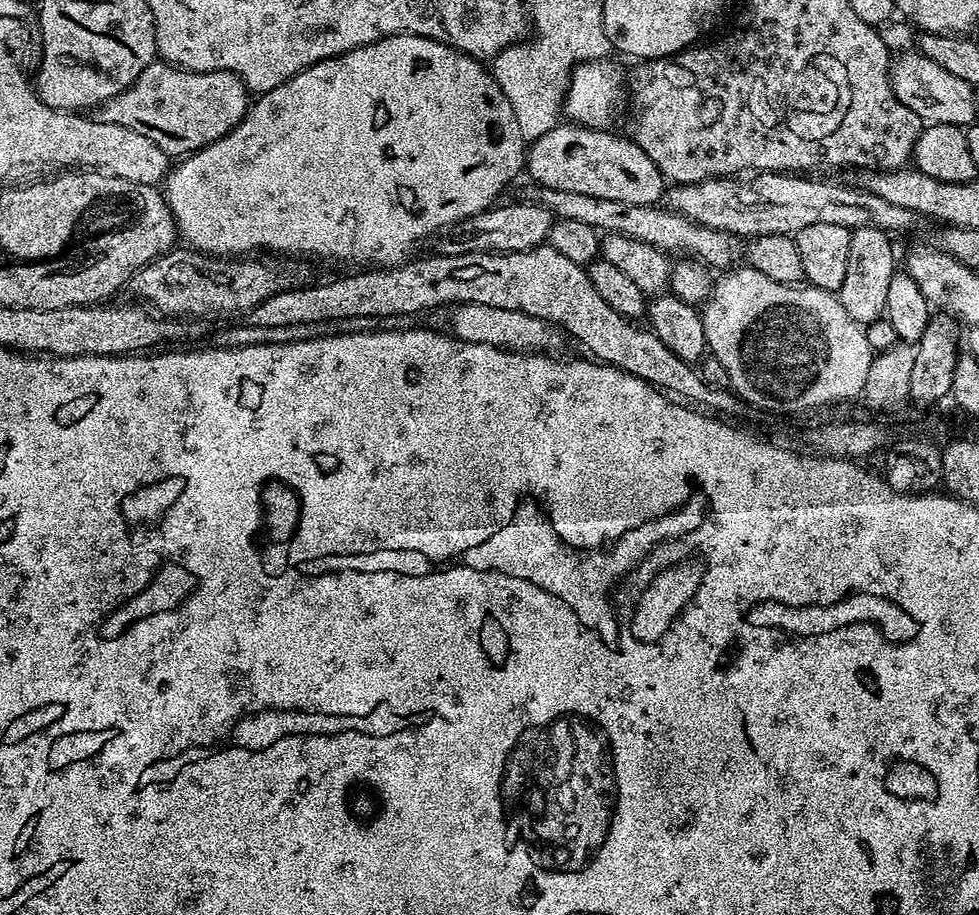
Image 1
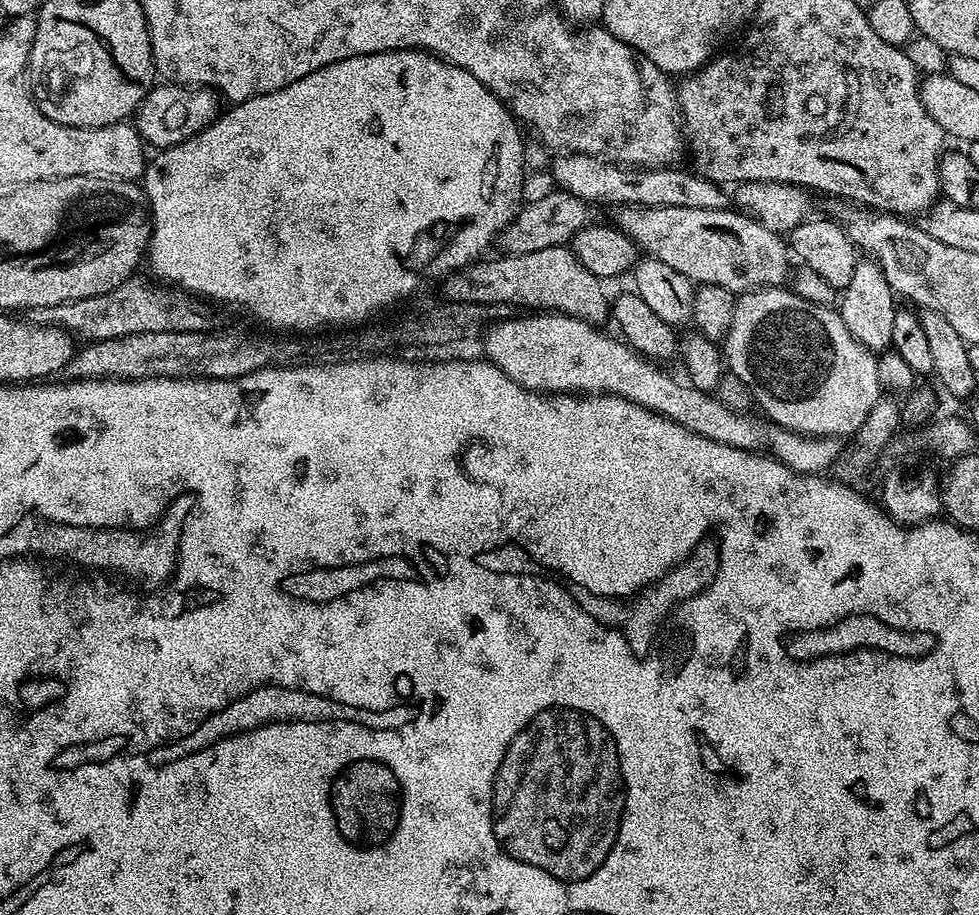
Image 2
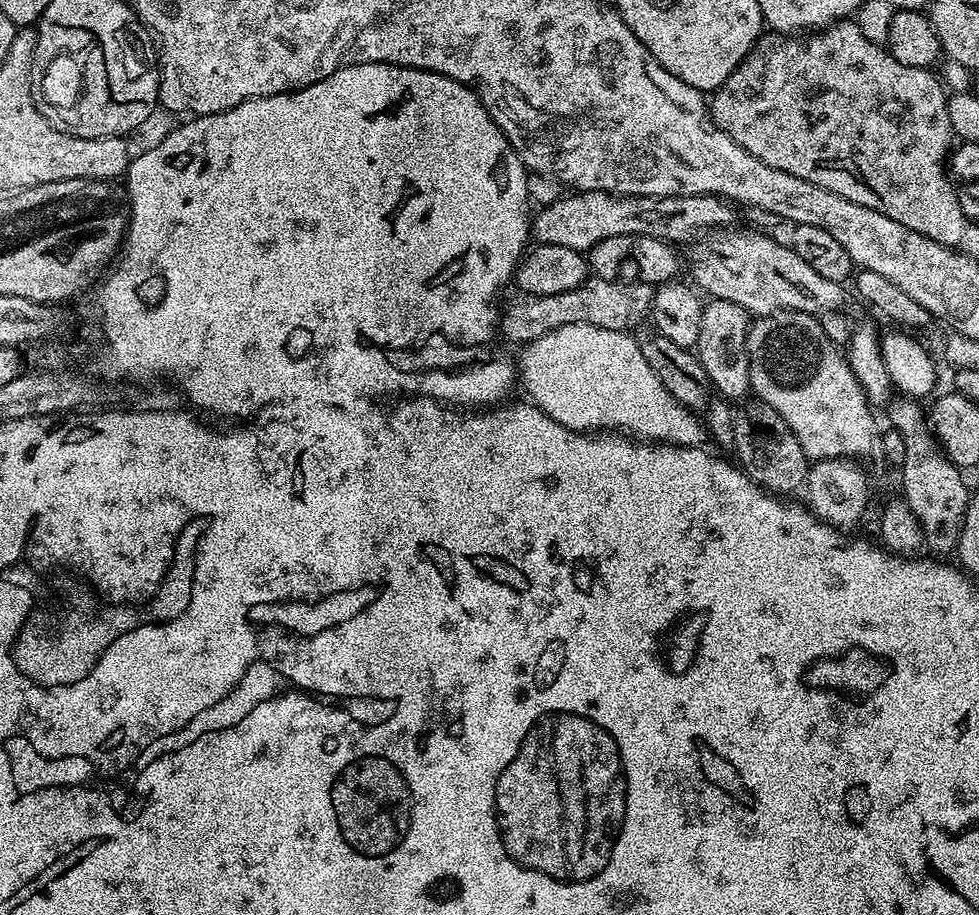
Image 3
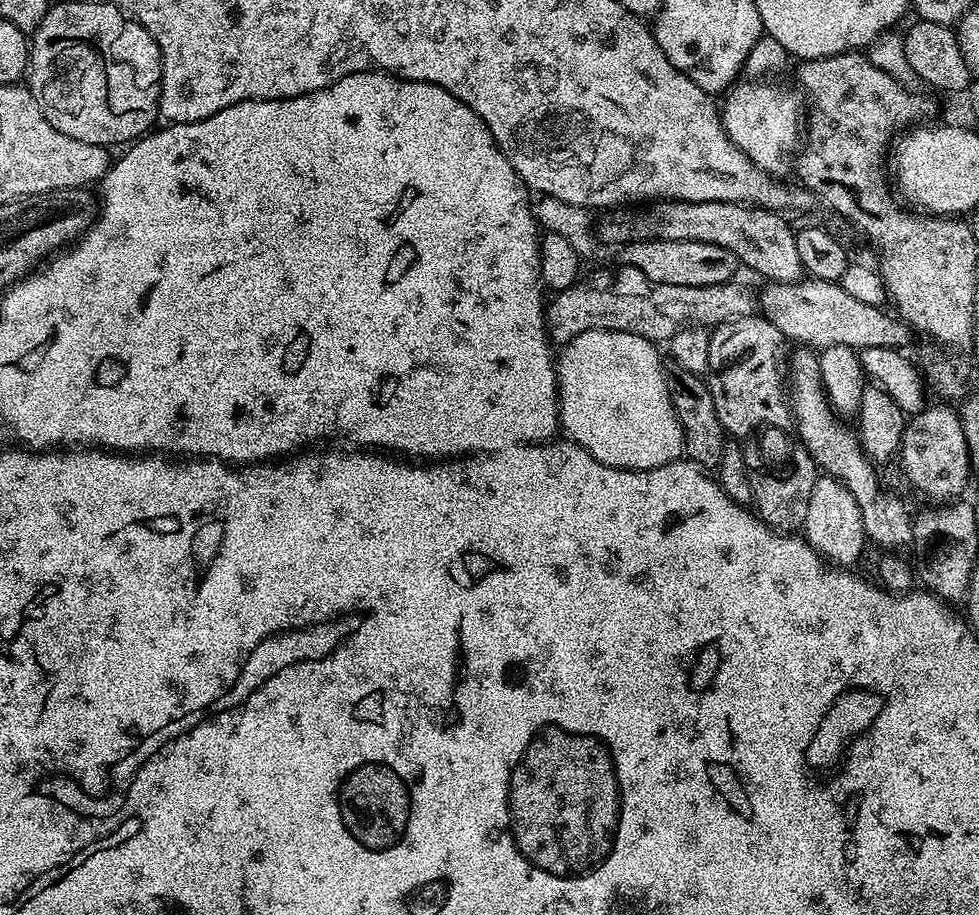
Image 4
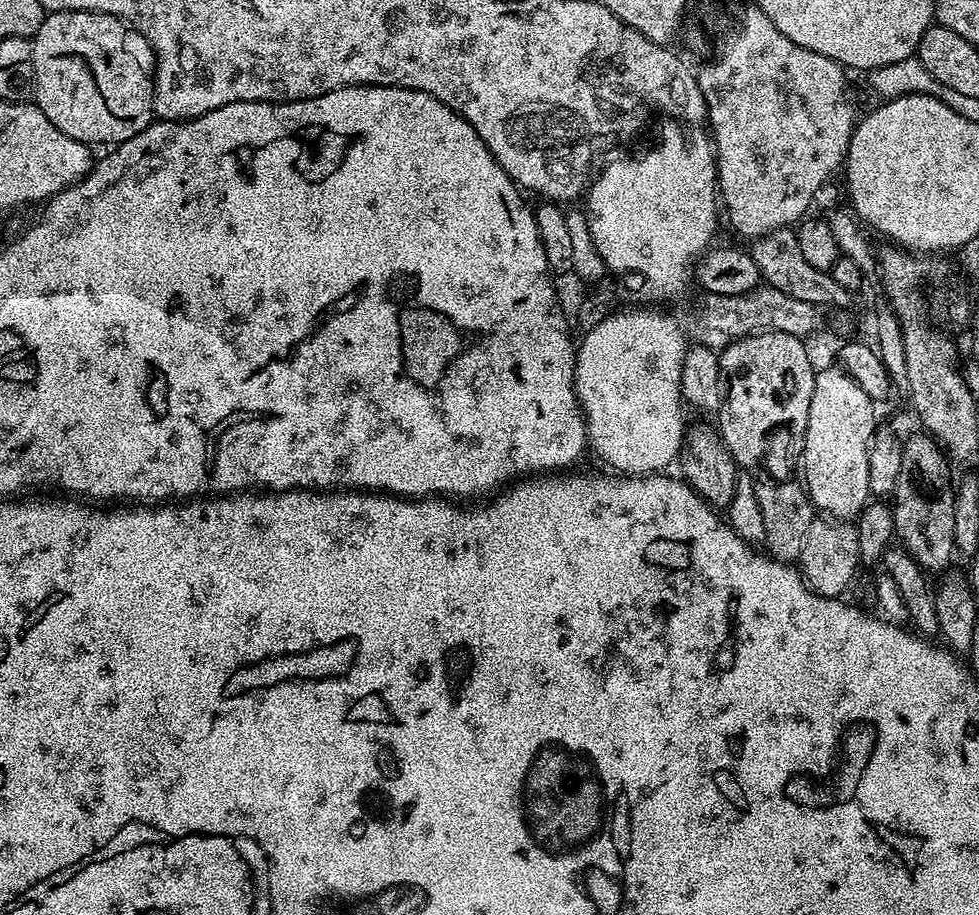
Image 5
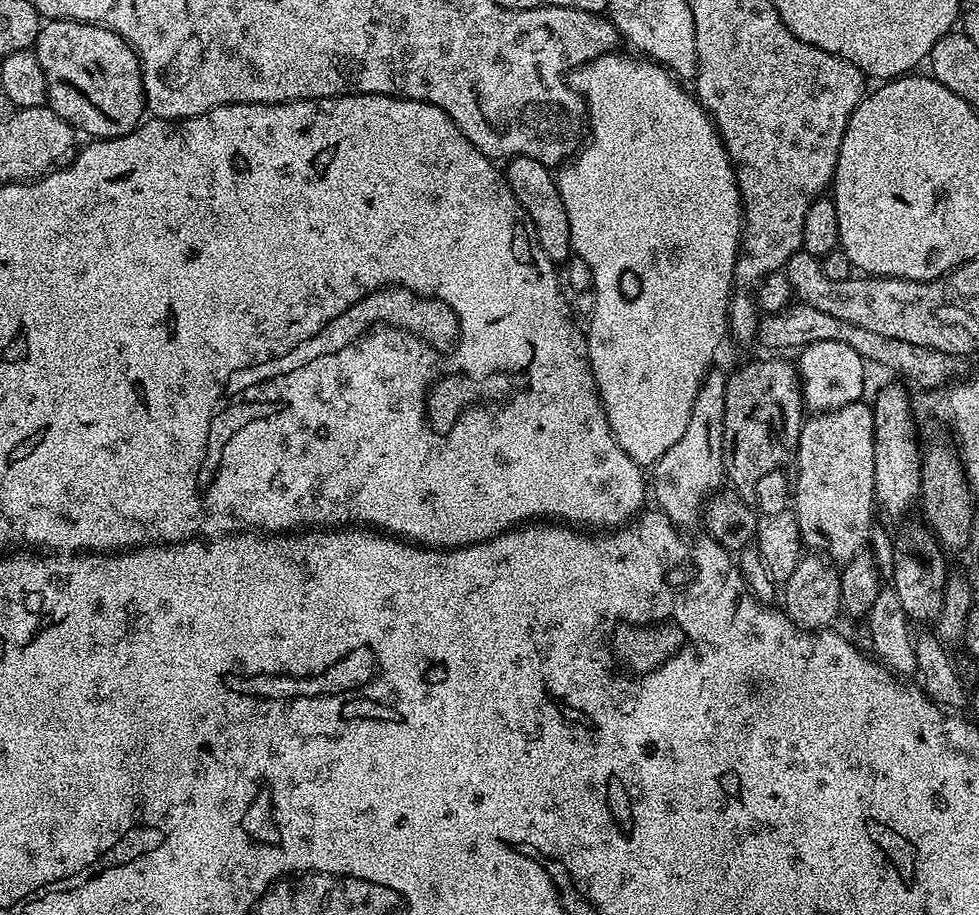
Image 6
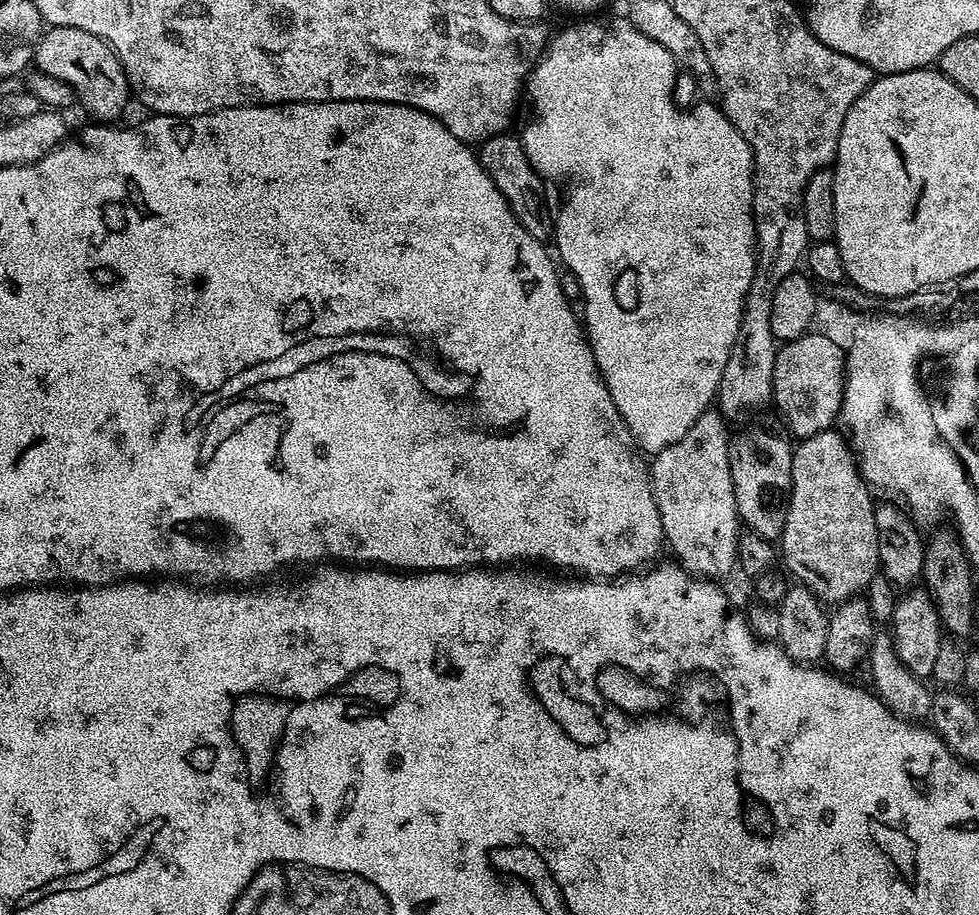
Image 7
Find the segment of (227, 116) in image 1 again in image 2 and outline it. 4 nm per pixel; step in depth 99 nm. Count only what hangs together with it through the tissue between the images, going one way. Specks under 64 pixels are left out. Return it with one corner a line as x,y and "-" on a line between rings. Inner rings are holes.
160,82
149,90
140,107
136,109
134,127
140,133
141,140
151,147
153,144
153,149
159,150
197,136
202,130
206,130
206,126
215,122
221,111
221,97
211,88

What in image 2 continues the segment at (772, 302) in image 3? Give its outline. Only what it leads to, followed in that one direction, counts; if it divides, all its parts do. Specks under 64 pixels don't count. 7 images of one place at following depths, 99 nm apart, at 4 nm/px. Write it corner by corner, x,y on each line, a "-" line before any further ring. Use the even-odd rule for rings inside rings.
620,206
615,209
616,220
614,219
615,227
620,229
622,234
626,234
631,240
636,243
637,249
645,257
658,259
659,262
664,262
673,270
678,270
679,274
684,274
688,280
691,280
693,285
699,286
702,284
713,284
714,286
722,286
723,289
730,290
733,294
743,294
748,291
755,291
758,288
774,288
785,283
784,279
788,276
788,256
790,260
790,248
786,243
783,235
771,232
766,226
760,225
752,216
743,214
738,210
729,209
682,209
681,206
666,206
665,208
652,208
641,206

